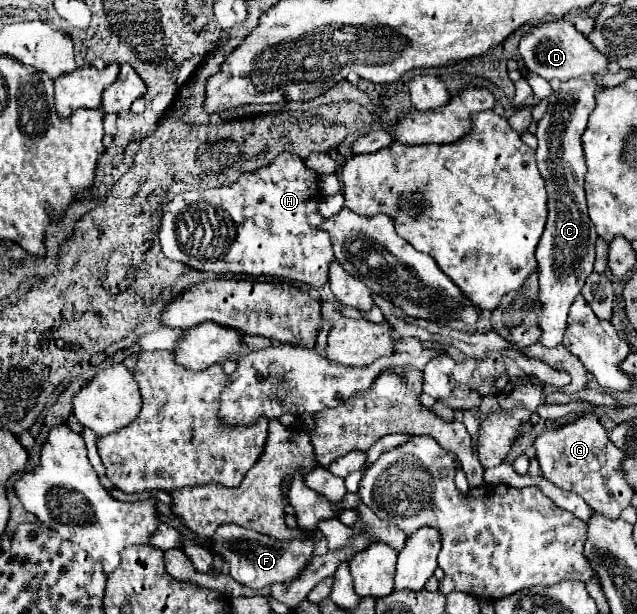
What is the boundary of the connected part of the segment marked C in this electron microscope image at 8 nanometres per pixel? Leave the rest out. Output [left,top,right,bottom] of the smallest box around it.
[536,79,598,347]

